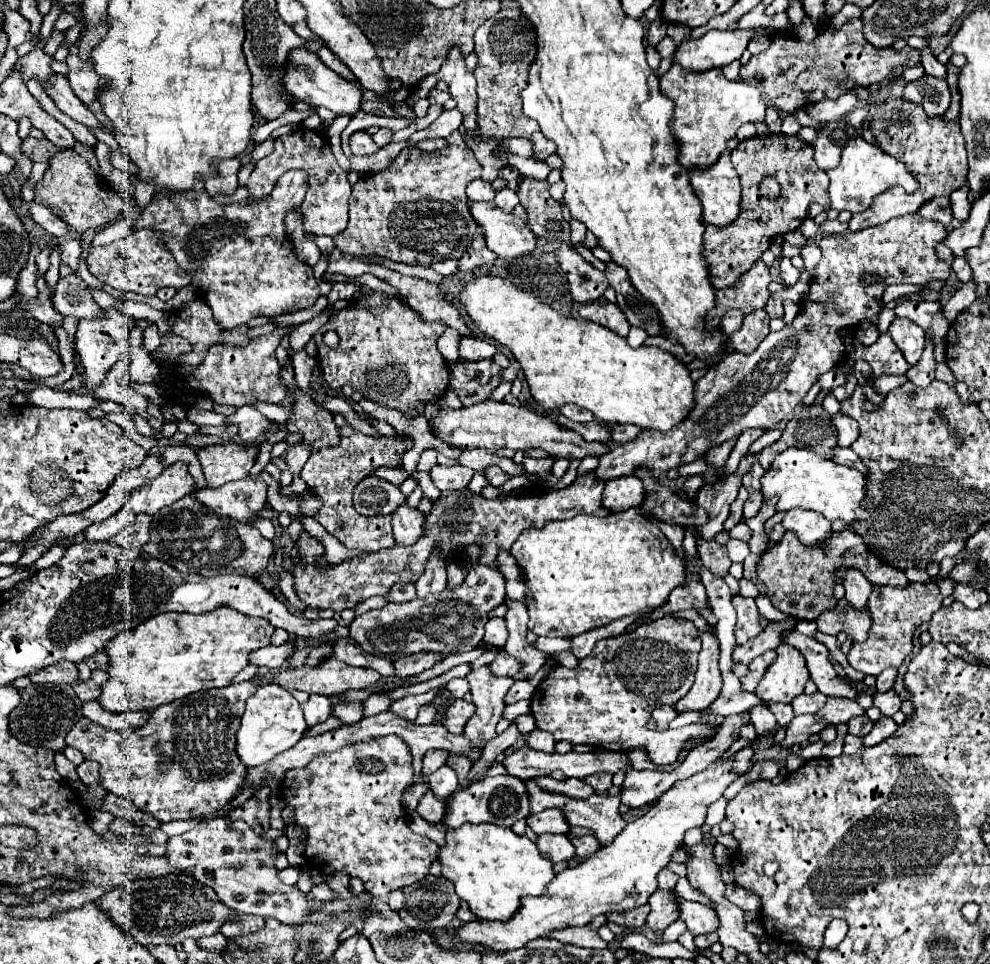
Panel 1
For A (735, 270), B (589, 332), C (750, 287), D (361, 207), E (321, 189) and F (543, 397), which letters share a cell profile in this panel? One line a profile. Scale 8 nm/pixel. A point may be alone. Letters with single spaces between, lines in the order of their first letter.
A
B F
C
D
E

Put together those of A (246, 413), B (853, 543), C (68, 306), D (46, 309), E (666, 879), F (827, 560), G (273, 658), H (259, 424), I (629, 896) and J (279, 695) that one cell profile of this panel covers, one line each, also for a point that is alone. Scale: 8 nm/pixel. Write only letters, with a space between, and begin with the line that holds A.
A H
B F
C
D
E
G
I
J

